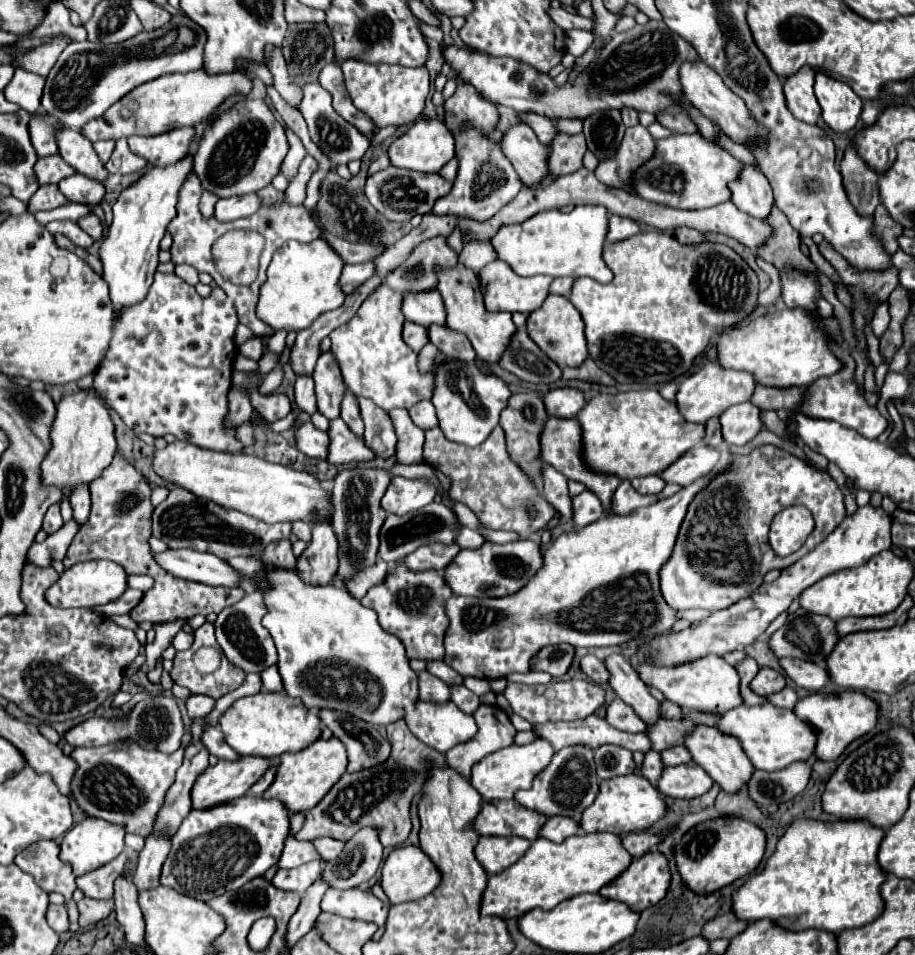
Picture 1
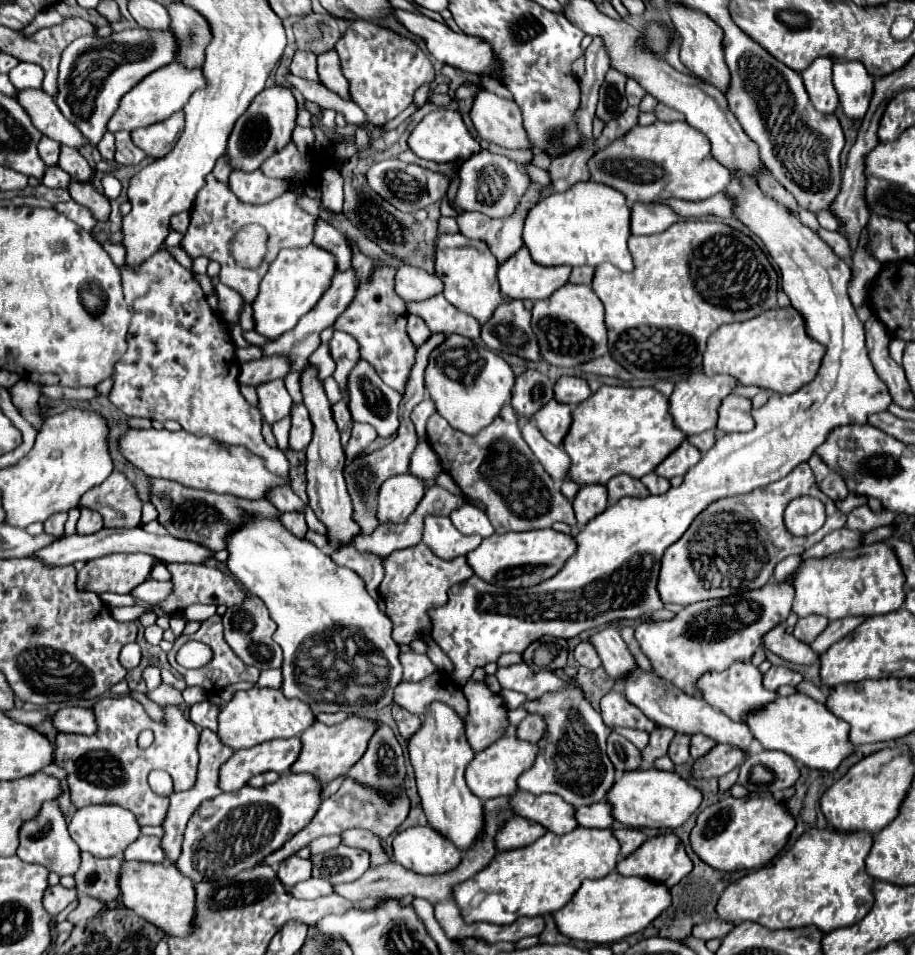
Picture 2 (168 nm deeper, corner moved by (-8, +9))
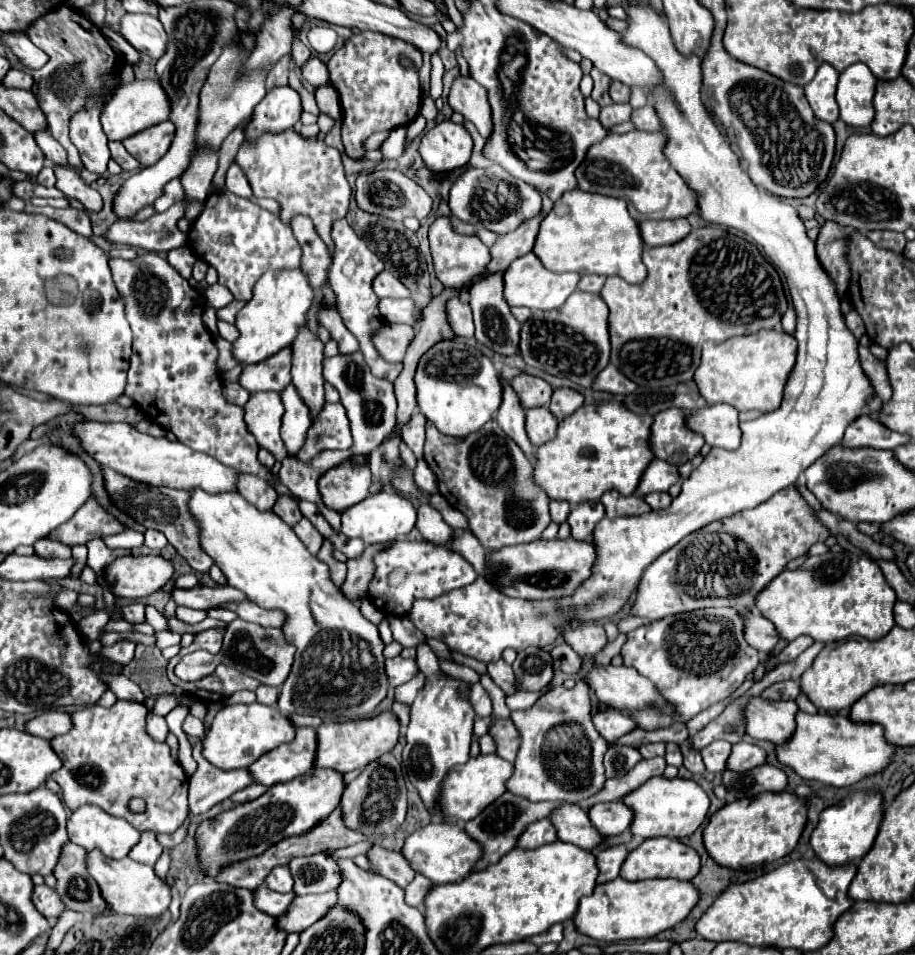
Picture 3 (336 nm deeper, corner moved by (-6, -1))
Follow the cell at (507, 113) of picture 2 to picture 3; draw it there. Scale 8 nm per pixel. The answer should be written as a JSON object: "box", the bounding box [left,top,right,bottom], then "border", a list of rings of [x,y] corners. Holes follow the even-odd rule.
{"box":[449,77,493,139],"border":[[[457,77],[449,93],[449,105],[453,111],[461,113],[471,121],[483,139],[489,139],[493,133],[493,115],[487,91],[471,77]]]}

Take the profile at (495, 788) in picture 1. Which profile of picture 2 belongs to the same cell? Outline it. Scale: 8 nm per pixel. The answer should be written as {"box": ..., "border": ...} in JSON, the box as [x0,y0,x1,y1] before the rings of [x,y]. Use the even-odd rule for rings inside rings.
{"box":[465,737,535,801],"border":[[[503,737],[495,743],[491,743],[487,749],[483,749],[479,755],[473,757],[473,761],[467,765],[465,779],[467,787],[471,789],[473,795],[477,795],[481,801],[501,797],[501,795],[511,795],[517,789],[517,777],[531,767],[535,761],[535,743],[519,741],[517,737]]]}

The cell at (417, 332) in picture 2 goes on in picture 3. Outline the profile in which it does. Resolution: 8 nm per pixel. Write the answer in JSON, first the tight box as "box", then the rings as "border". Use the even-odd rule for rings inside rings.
{"box":[375,323,415,361],"border":[[[387,323],[379,335],[375,335],[375,347],[381,357],[389,361],[403,361],[409,345],[415,339],[415,329],[409,325],[391,325]]]}

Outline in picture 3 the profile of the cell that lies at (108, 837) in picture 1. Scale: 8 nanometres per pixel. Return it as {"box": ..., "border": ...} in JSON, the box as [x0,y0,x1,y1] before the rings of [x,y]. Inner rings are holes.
{"box":[67,807,139,859],"border":[[[81,807],[67,821],[69,841],[93,851],[99,849],[109,859],[123,859],[139,841],[139,831],[123,817],[113,817],[101,807]]]}

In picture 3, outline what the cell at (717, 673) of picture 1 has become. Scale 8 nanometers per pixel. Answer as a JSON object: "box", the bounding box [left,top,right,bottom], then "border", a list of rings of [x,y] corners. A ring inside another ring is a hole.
{"box":[743,695,797,743],"border":[[[753,695],[743,709],[745,733],[753,739],[783,743],[795,731],[797,711],[795,701],[767,701],[761,695]]]}

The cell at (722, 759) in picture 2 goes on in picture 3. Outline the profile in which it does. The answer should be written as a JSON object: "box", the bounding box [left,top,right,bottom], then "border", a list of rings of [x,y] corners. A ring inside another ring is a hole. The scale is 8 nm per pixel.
{"box":[727,743,765,771],"border":[[[737,743],[733,745],[733,751],[727,759],[727,771],[747,771],[757,765],[765,763],[765,751],[759,749],[757,745],[749,743]]]}

